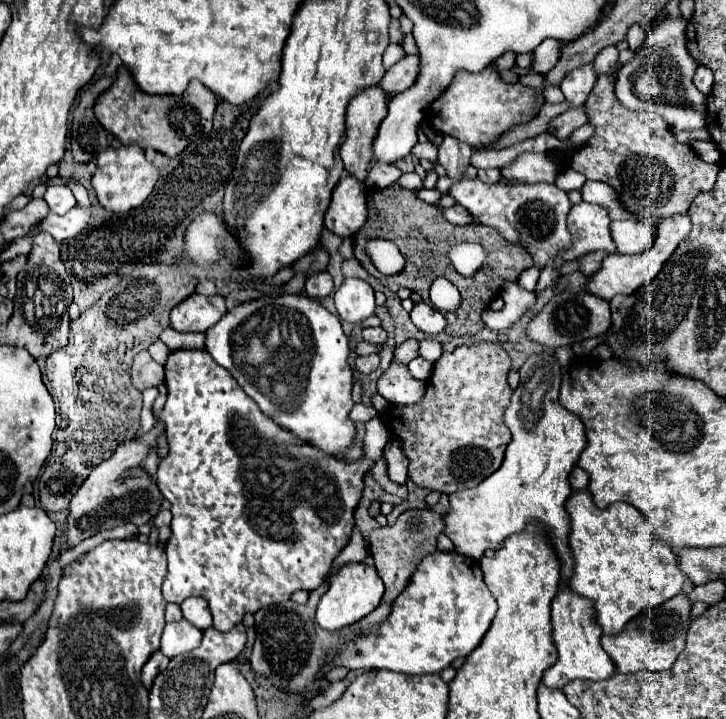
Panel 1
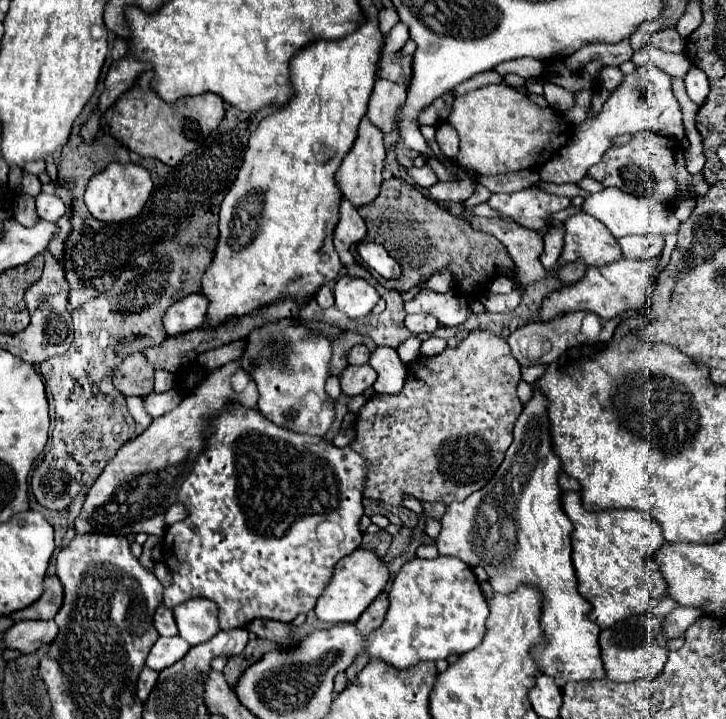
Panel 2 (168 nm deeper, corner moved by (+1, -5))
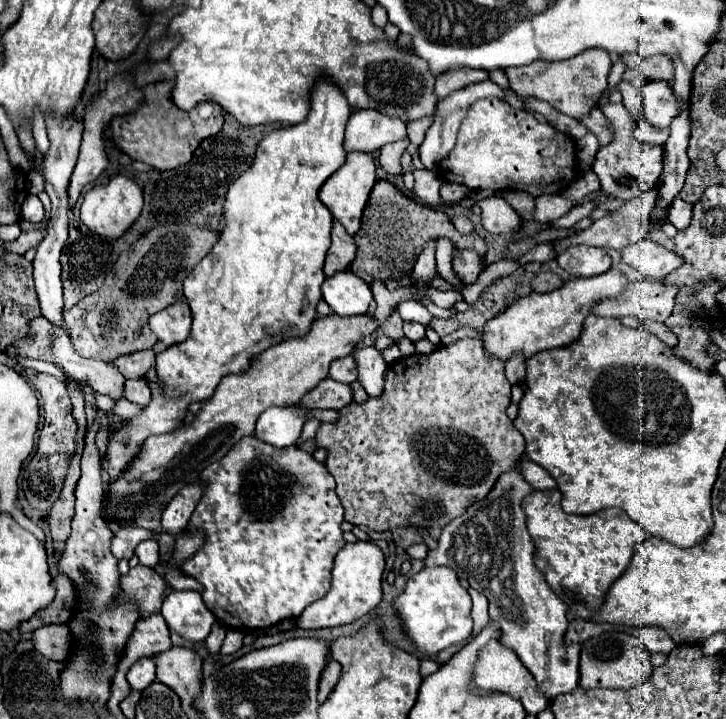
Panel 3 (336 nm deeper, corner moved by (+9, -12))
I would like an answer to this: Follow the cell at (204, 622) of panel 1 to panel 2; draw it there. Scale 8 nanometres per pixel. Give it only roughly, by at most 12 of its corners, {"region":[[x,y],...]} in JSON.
{"region":[[203,597],[177,605],[179,635],[191,645],[219,633],[217,605]]}

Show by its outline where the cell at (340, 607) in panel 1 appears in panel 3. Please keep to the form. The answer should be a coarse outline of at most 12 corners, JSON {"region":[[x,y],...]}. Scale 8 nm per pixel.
{"region":[[357,540],[301,628],[349,624],[381,602],[385,554]]}

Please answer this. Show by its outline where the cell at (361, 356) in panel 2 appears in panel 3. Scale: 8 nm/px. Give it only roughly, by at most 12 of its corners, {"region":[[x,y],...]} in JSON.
{"region":[[353,356],[333,360],[329,378],[351,384],[357,380]]}

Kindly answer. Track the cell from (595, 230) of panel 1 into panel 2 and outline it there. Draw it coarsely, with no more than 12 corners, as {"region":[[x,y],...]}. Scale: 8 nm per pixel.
{"region":[[587,213],[567,217],[561,263],[621,259],[611,231]]}

